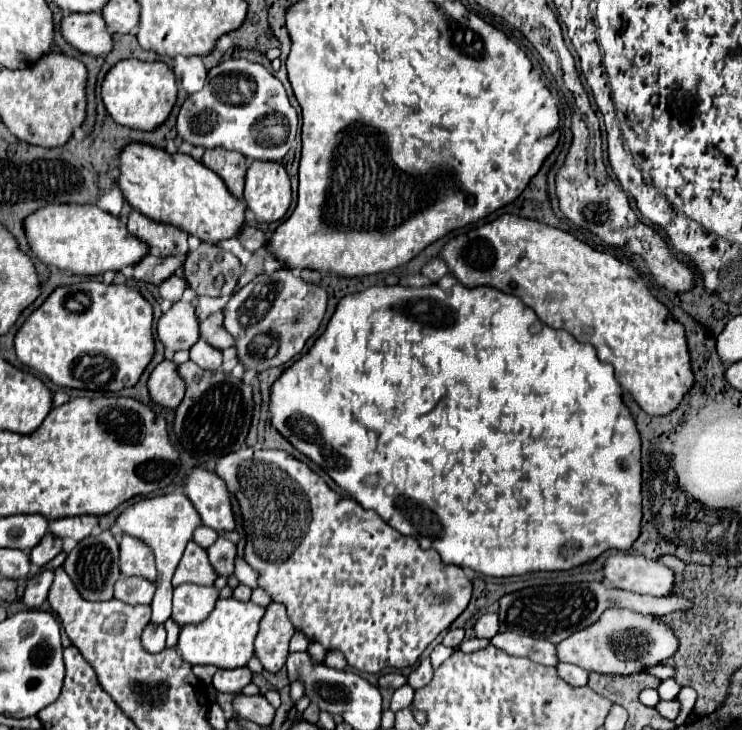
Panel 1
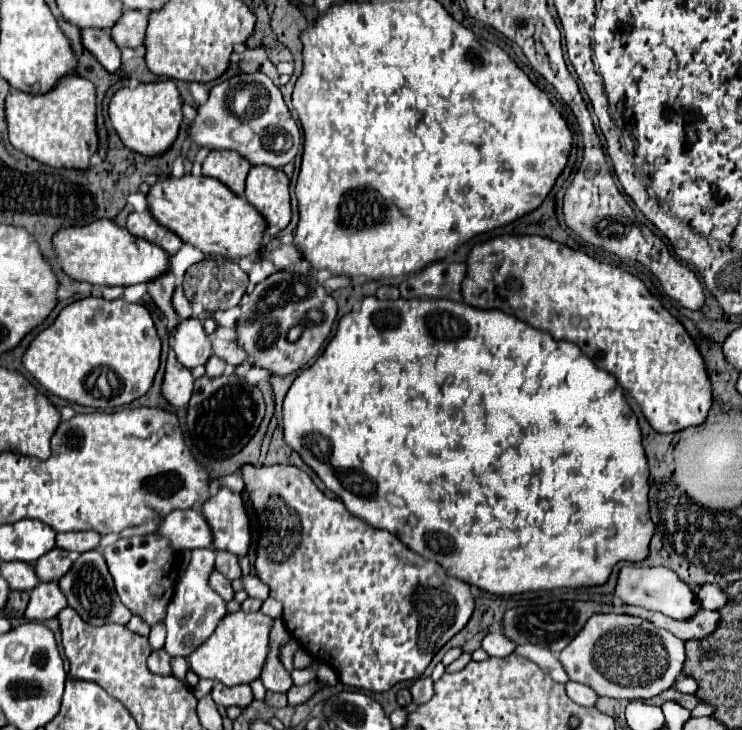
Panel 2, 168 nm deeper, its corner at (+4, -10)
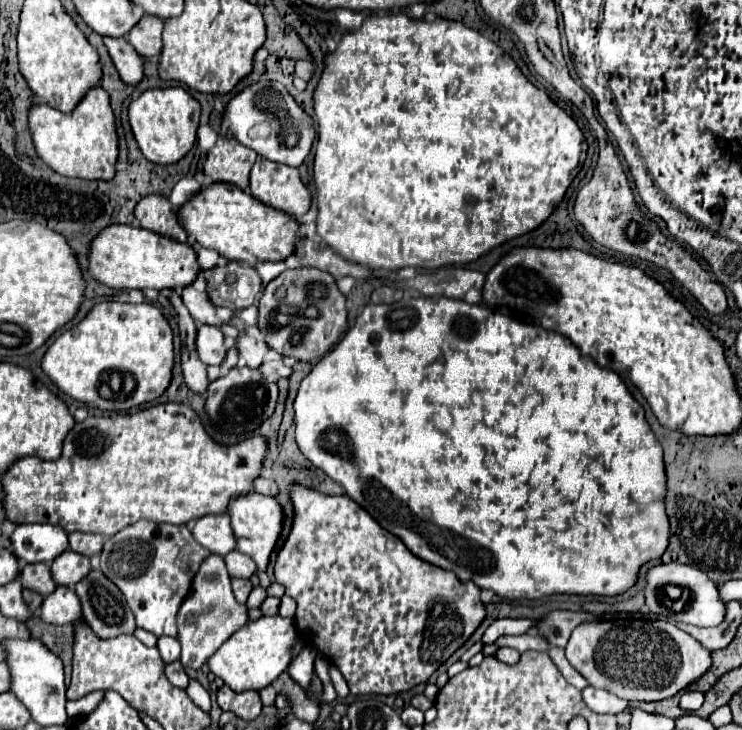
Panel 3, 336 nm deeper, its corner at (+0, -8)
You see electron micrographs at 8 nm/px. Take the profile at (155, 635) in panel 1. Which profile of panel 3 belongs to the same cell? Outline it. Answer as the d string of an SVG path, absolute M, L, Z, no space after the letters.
M174 661L174 663L164 663L164 673L168 677L168 681L180 689L186 689L188 685L188 675L184 671L184 667L180 665L180 661Z

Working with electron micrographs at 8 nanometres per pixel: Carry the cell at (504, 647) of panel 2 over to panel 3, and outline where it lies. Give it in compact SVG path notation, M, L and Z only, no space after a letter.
M500 647L500 649L496 651L496 659L504 661L504 663L508 663L508 665L516 663L518 657L520 657L520 653L518 653L516 649L510 649L510 647Z

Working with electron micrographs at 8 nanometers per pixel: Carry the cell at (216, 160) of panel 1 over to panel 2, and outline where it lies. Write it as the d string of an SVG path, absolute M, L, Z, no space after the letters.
M212 149L202 163L202 173L222 181L236 195L244 195L244 181L250 171L250 163L236 151Z

